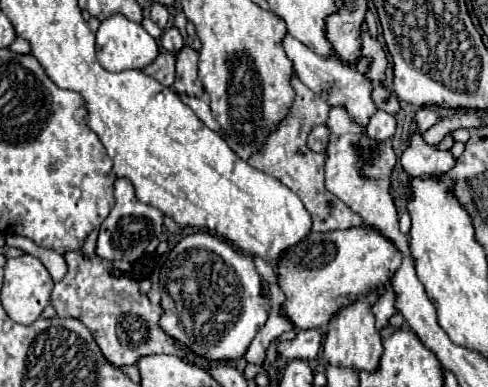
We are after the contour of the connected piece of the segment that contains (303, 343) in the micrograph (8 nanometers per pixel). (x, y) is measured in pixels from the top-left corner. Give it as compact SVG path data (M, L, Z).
M300 330L298 336L290 342L278 342L276 354L284 360L314 360L322 344L322 332L320 330Z

